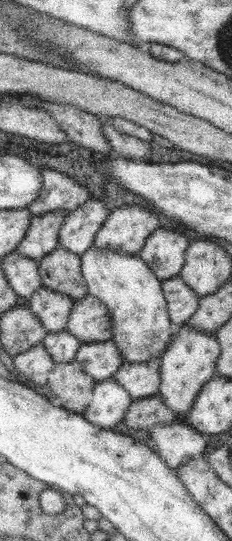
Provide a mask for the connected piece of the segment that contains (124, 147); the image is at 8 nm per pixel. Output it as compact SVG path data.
M100 119L102 122L102 132L108 142L112 144L113 155L124 156L131 160L150 162L152 146L148 142L142 141L137 137L118 131L108 119Z

